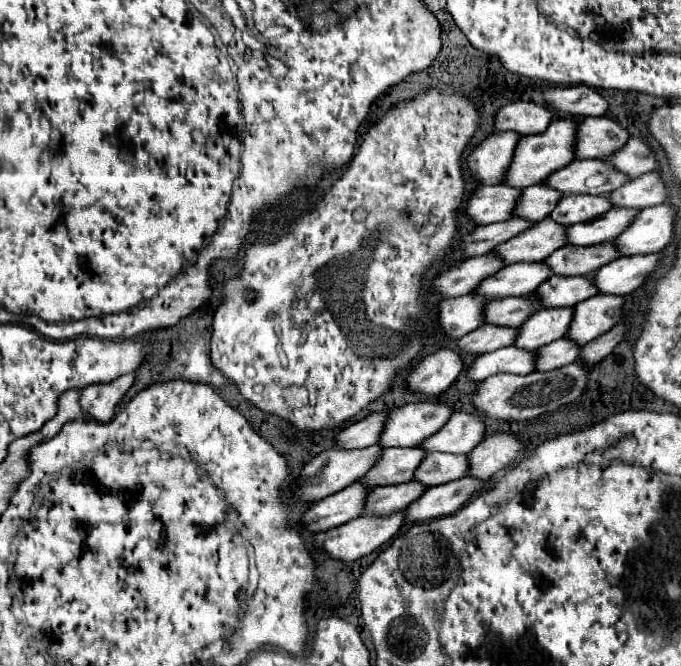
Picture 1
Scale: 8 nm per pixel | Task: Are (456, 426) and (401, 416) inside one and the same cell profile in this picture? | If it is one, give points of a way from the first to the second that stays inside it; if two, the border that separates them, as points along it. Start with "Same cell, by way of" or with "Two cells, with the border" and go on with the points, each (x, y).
Two cells, with the border (418, 447), (418, 444), (432, 437), (437, 431), (440, 431), (441, 427), (445, 426), (445, 423), (455, 411)

